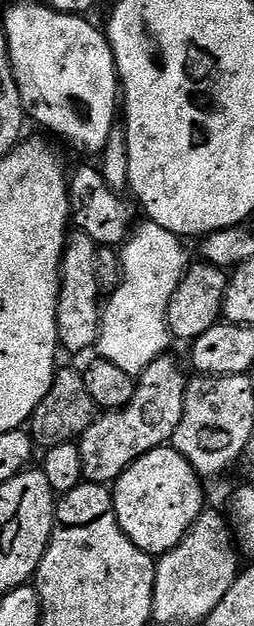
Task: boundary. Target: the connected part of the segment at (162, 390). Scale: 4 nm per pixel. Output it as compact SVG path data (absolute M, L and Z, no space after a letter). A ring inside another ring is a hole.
M171 353L159 356L153 365L149 365L138 376L133 401L125 405L121 411L109 411L100 414L93 425L78 440L79 452L81 453L81 465L83 466L83 478L89 483L101 483L104 485L114 484L119 474L126 469L130 463L136 463L142 455L153 449L170 444L175 437L177 425L181 425L181 413L185 413L185 397L187 396L188 376L183 376L177 360Z

